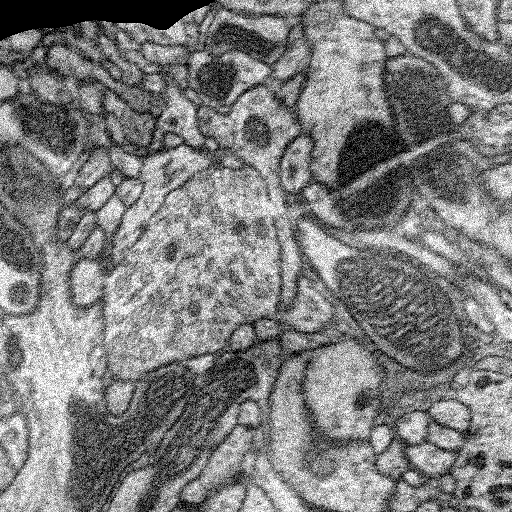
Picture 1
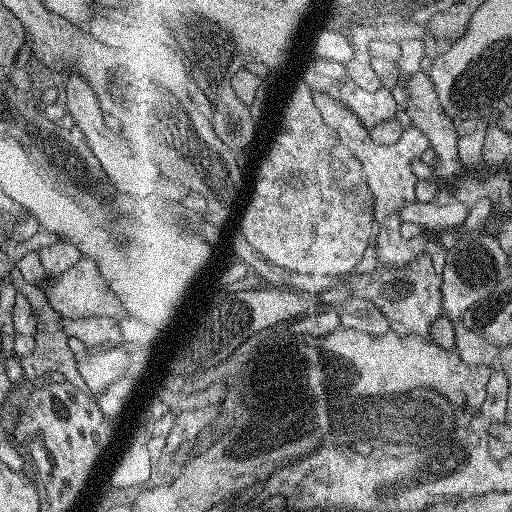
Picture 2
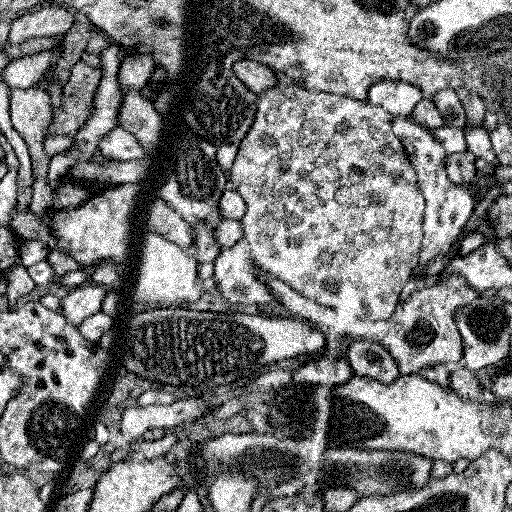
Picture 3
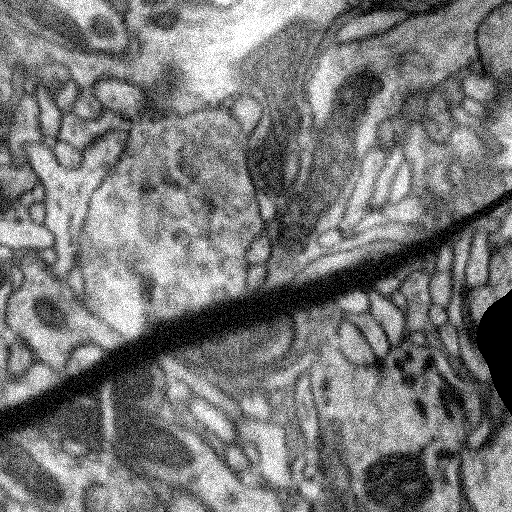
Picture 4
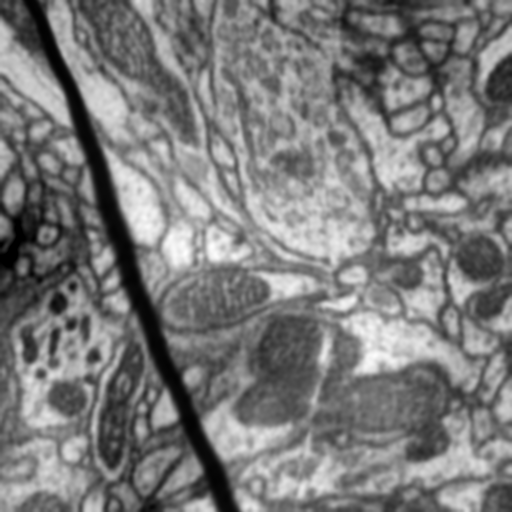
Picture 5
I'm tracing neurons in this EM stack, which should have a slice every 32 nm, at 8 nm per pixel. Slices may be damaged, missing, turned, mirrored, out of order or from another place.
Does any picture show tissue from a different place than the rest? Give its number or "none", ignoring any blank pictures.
none

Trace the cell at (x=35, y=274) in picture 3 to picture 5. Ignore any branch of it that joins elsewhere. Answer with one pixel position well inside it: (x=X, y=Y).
(x=46, y=235)

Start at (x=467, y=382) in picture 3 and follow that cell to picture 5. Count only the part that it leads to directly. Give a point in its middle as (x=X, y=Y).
(x=476, y=342)

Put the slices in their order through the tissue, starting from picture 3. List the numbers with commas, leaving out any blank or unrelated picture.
3, 1, 4, 2, 5

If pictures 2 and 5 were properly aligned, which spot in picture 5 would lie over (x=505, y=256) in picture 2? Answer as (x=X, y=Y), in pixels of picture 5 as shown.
(x=509, y=248)

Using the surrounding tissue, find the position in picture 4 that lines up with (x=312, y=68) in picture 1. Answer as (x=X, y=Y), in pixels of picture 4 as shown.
(x=13, y=380)

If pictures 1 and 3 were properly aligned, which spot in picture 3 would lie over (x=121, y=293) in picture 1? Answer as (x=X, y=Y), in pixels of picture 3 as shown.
(x=356, y=119)

